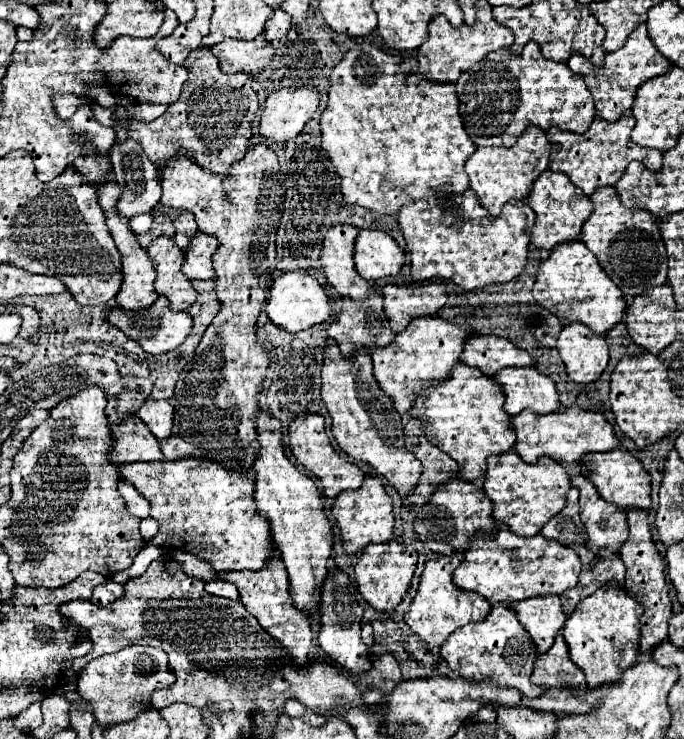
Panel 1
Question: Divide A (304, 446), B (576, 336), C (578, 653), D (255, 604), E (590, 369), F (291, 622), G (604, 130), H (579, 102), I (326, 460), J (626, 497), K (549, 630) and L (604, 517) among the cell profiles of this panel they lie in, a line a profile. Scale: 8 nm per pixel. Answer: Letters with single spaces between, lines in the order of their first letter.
A I
B E
C
D F
G
H
J
K
L

